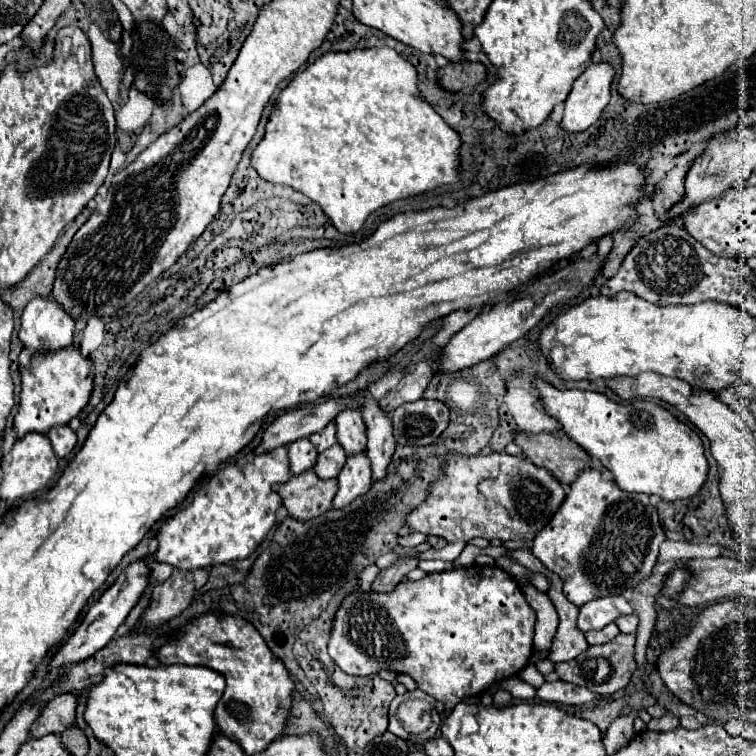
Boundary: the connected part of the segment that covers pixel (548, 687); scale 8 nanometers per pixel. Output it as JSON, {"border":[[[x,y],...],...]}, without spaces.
{"border":[[[554,680],[554,682],[544,682],[544,684],[538,688],[538,698],[546,700],[546,702],[576,706],[576,704],[592,702],[592,700],[596,698],[596,694],[590,692],[590,690],[584,688],[584,686],[576,686],[576,684],[572,684],[572,682]]]}

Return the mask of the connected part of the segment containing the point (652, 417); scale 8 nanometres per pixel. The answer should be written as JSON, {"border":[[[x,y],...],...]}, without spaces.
{"border":[[[532,378],[534,388],[540,392],[540,402],[548,416],[558,422],[558,430],[562,430],[570,440],[578,442],[586,452],[598,458],[614,476],[614,482],[626,492],[644,492],[656,494],[666,502],[674,502],[680,498],[694,496],[706,480],[708,460],[704,456],[704,444],[700,436],[684,422],[680,422],[666,408],[650,402],[650,400],[630,400],[630,402],[614,402],[602,392],[592,390],[558,390],[542,378]]]}

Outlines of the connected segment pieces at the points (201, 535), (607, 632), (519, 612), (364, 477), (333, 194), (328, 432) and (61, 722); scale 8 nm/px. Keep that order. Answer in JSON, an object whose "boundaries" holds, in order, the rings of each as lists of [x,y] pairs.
{"boundaries":[[[[286,448],[268,454],[256,454],[252,464],[228,464],[206,486],[196,492],[193,502],[162,524],[158,534],[158,562],[172,564],[178,570],[210,568],[212,564],[228,564],[248,558],[264,542],[276,524],[276,510],[282,506],[272,484],[290,478],[290,460]]],[[[612,622],[608,626],[604,626],[602,630],[588,630],[586,632],[586,642],[592,646],[592,644],[604,644],[604,642],[610,642],[616,634],[618,634],[618,626]]],[[[498,566],[452,568],[426,574],[418,582],[400,582],[394,592],[358,590],[348,594],[338,608],[328,652],[344,672],[354,676],[368,676],[380,670],[410,674],[420,690],[440,702],[448,702],[446,710],[450,710],[464,696],[478,696],[494,682],[518,674],[528,664],[534,654],[534,624],[536,612],[526,602],[520,584],[512,576],[502,580]]],[[[366,452],[348,456],[342,472],[338,474],[338,492],[334,496],[334,508],[348,506],[356,496],[362,496],[372,486],[372,468]]],[[[380,46],[380,48],[370,48],[370,50],[326,52],[314,64],[310,64],[308,68],[298,72],[298,76],[294,76],[290,80],[290,84],[280,92],[280,96],[276,100],[276,106],[274,106],[274,110],[270,114],[268,124],[266,124],[266,136],[262,138],[262,142],[252,152],[252,166],[256,168],[256,172],[260,172],[260,176],[264,180],[270,180],[274,184],[286,184],[286,186],[292,186],[294,190],[306,194],[312,202],[316,202],[324,210],[324,214],[330,218],[330,222],[342,234],[354,234],[364,226],[366,216],[370,216],[374,210],[378,210],[378,208],[382,208],[382,206],[386,206],[390,202],[412,198],[412,196],[430,192],[430,190],[434,190],[438,186],[448,186],[448,184],[460,182],[462,180],[462,174],[460,174],[460,146],[462,146],[460,134],[454,128],[450,128],[444,122],[444,118],[438,116],[434,106],[418,92],[416,68],[408,60],[404,60],[396,50]]],[[[328,422],[324,430],[314,432],[314,434],[310,436],[310,442],[316,446],[318,452],[324,452],[326,448],[330,448],[330,446],[336,442],[336,424],[334,424],[334,422]]],[[[66,692],[58,694],[54,700],[50,700],[36,724],[32,724],[30,736],[40,738],[44,734],[58,734],[70,728],[76,720],[76,708],[78,708],[78,694]]]]}

